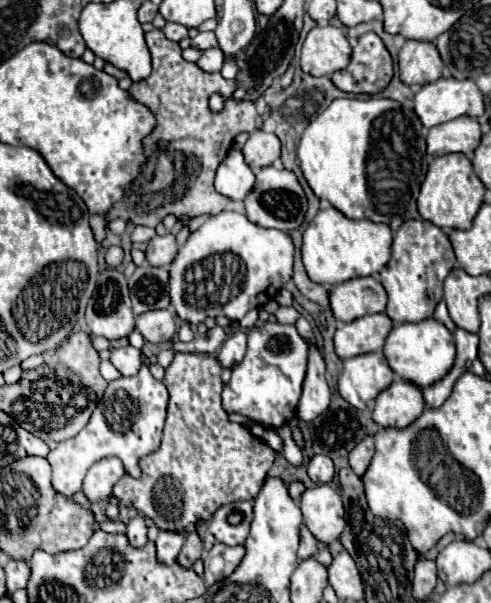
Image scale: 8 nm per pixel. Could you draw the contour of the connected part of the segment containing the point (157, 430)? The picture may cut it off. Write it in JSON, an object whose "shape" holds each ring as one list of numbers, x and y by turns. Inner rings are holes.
{"shape":[[143,366,139,374,131,378,119,378,109,382,105,396,91,414,89,424,75,438,59,442,57,448,51,450,47,456,53,468,55,492,63,494,65,498,73,498,81,490,81,482,87,470,101,458,111,458,111,456,123,462,123,468,129,476,141,478,139,458,157,450,157,446,161,444,167,404,169,404,167,386,161,380,153,378,147,366]]}

